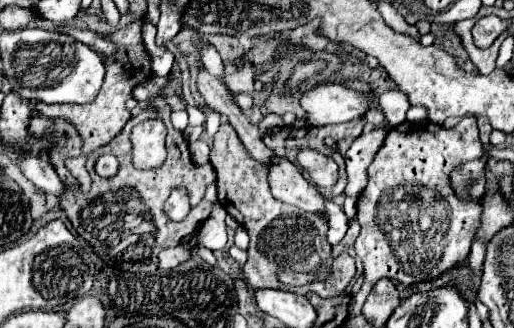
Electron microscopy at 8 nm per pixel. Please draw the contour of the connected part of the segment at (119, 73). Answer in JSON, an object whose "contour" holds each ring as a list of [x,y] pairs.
{"contour":[[[135,19],[133,23],[129,23],[127,27],[123,29],[117,29],[113,33],[107,33],[107,35],[101,35],[103,39],[109,39],[113,45],[115,45],[115,53],[111,55],[105,55],[101,51],[95,49],[95,53],[99,57],[103,57],[105,61],[105,81],[103,81],[103,87],[99,91],[99,95],[95,97],[93,103],[85,103],[85,105],[73,105],[73,103],[55,103],[55,105],[47,105],[47,103],[37,103],[37,111],[47,115],[47,117],[65,117],[67,121],[71,121],[81,137],[83,137],[83,157],[91,151],[95,151],[97,147],[109,143],[123,127],[125,123],[129,121],[131,117],[131,111],[127,109],[127,101],[133,97],[133,89],[141,83],[145,83],[147,79],[151,79],[153,71],[151,71],[151,53],[147,51],[145,43],[143,43],[143,35],[141,35],[141,23],[143,19]]]}

